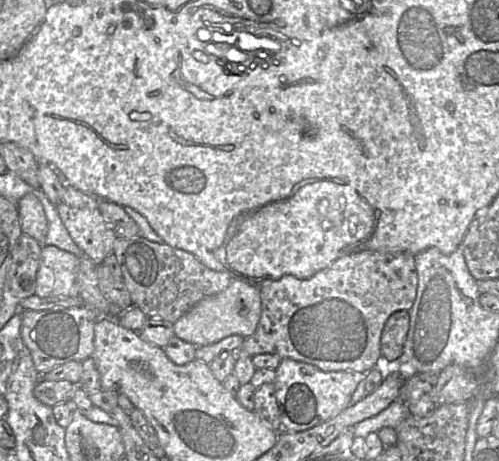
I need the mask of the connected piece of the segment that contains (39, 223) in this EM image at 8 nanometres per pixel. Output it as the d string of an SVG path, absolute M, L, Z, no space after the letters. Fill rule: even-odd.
M28 193L18 201L18 211L22 232L43 246L48 232L48 222L40 200L34 194Z

